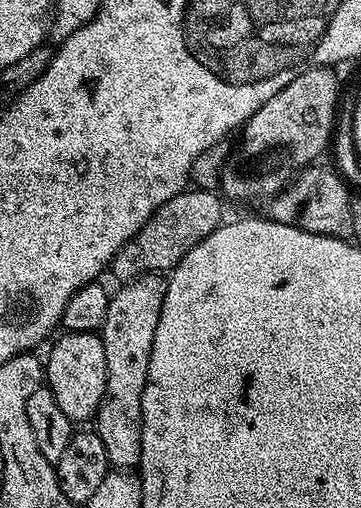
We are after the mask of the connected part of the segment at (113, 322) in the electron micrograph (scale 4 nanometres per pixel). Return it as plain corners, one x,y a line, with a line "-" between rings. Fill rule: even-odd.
163,275
140,276
137,280
121,283
117,292
111,293
102,329
102,339
106,350
106,392
96,411
94,431
106,446
106,458
116,470
139,469
142,458
142,393
148,381
150,354
154,346
154,334
158,330
158,318
162,318
162,302
166,298
168,281

